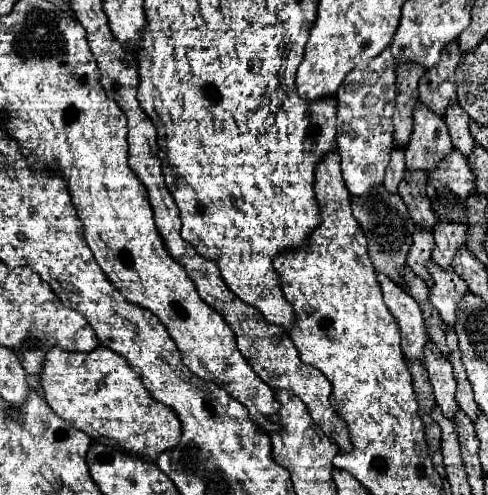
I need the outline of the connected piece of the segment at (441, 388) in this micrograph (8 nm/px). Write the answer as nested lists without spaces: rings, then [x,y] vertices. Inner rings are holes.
[[[433,342],[425,346],[425,368],[429,372],[429,382],[433,386],[437,406],[451,422],[455,422],[453,418],[457,412],[457,400],[455,400],[457,380],[453,376],[451,364],[445,362],[445,358],[437,350],[437,346],[433,346]]]

